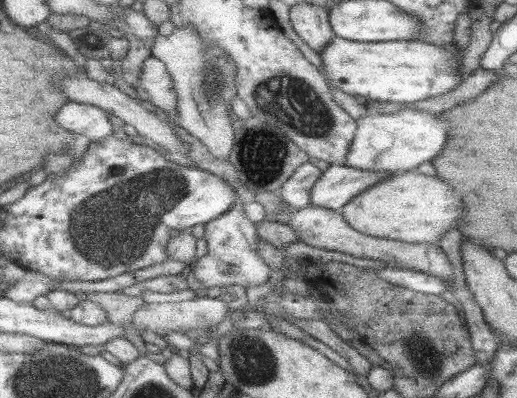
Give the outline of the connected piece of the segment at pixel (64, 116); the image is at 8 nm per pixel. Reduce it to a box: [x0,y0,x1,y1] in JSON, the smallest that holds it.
[55,102,113,144]

